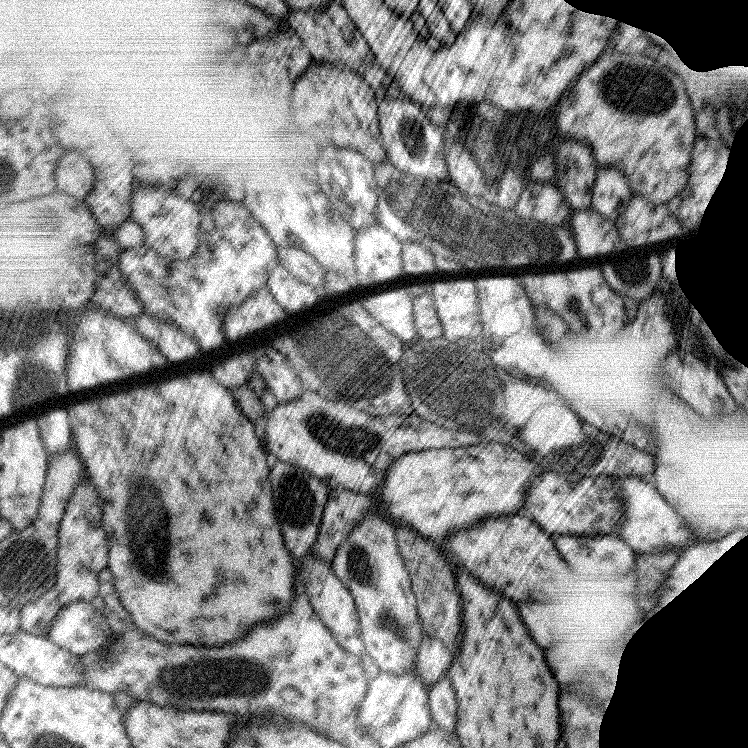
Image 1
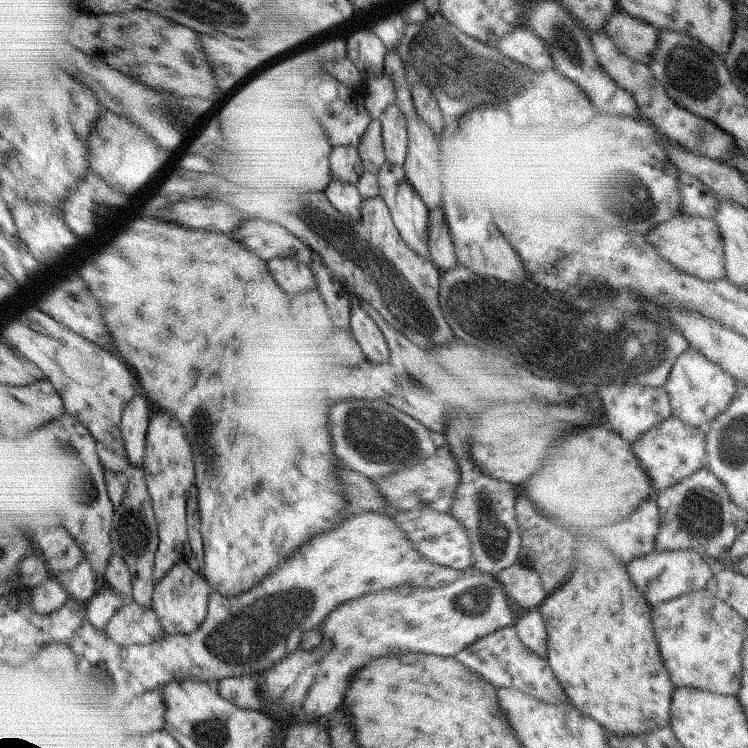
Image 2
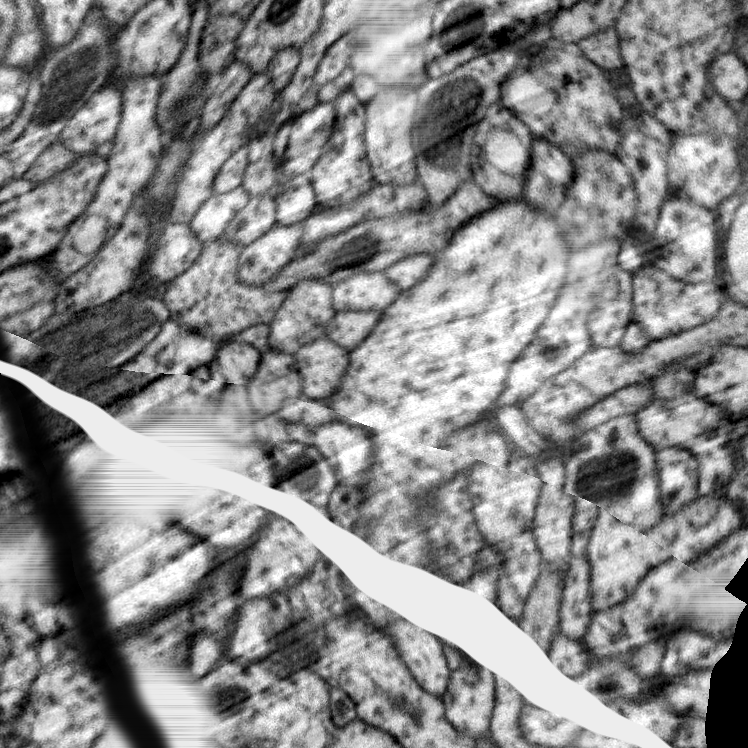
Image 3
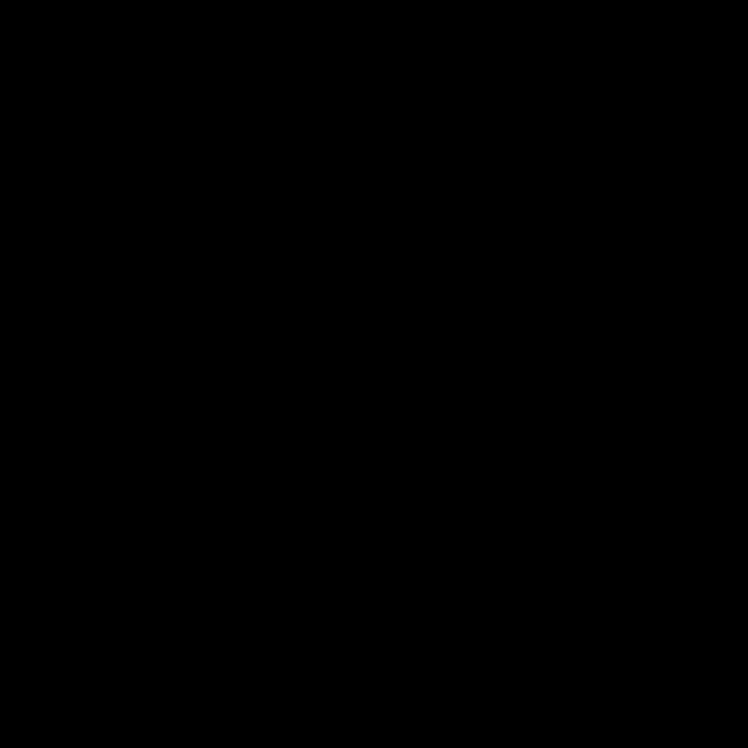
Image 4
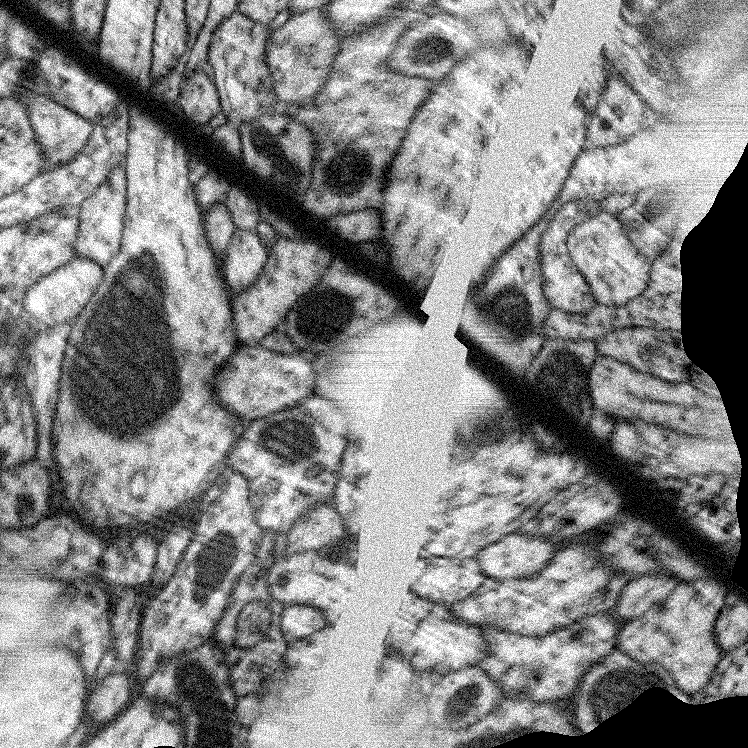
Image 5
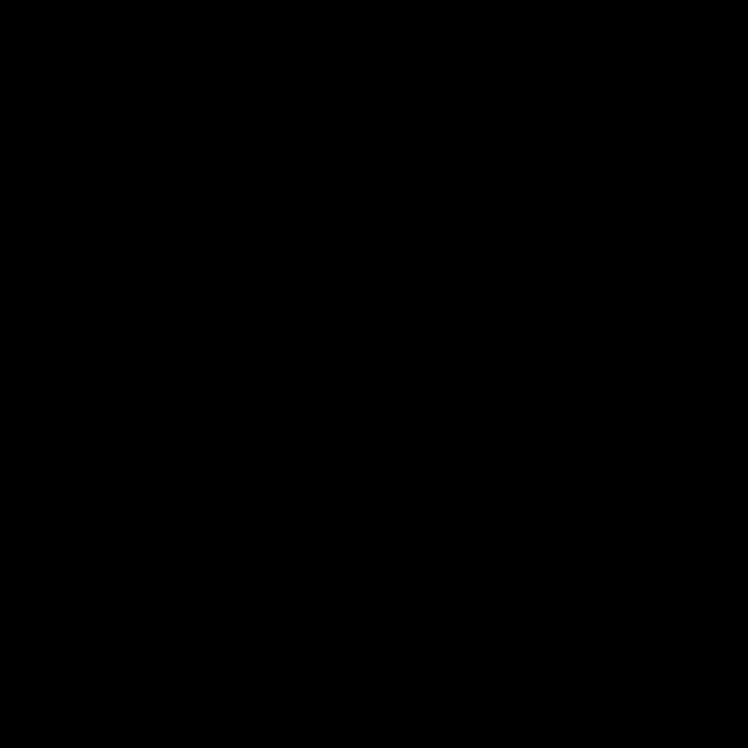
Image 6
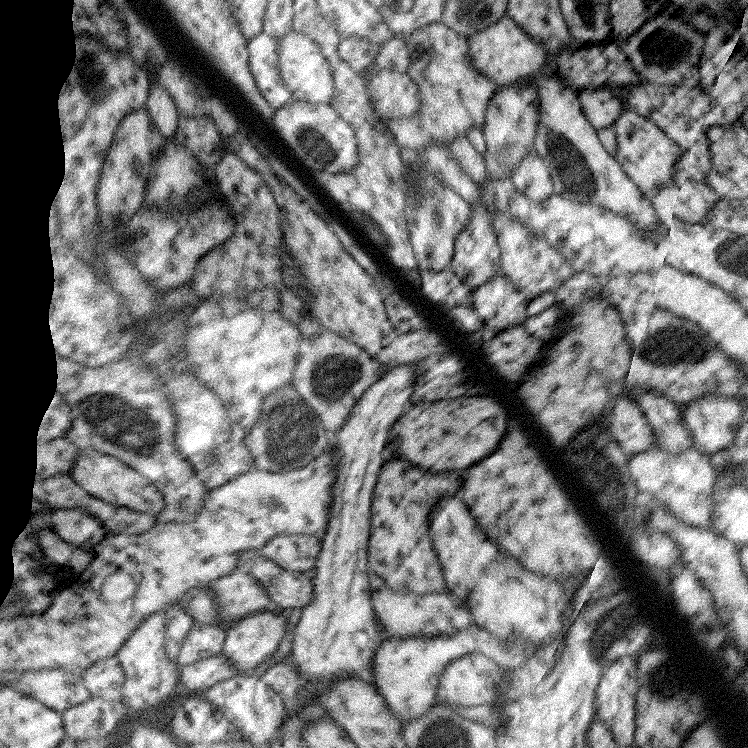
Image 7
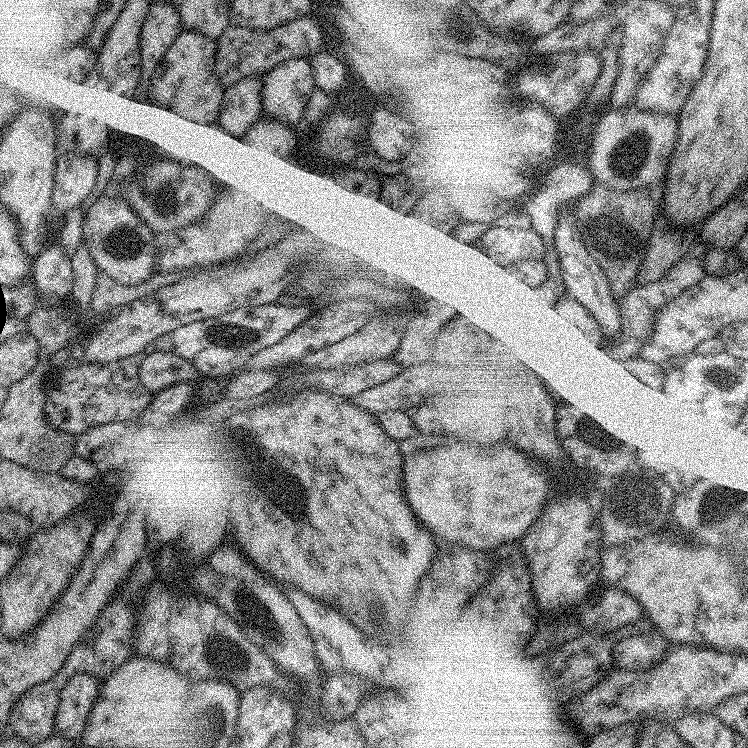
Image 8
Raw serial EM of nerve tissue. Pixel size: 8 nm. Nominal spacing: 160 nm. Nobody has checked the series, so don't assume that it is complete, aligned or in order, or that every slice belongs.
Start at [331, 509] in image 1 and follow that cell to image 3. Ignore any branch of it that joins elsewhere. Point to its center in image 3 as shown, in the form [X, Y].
[281, 556]

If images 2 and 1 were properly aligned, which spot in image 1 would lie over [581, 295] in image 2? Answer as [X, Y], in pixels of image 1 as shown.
[521, 381]

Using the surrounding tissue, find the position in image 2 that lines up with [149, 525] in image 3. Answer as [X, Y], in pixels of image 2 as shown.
[539, 456]

